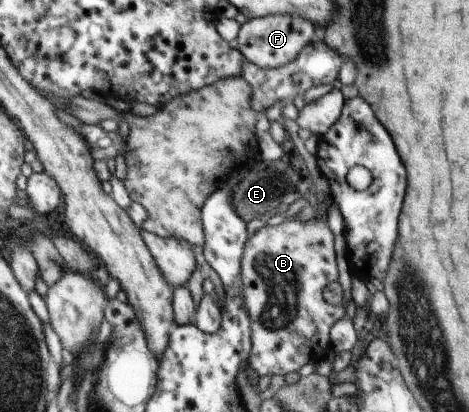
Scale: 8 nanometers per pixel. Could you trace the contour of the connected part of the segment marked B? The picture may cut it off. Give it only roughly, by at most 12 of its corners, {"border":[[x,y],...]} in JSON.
{"border":[[263,225],[239,268],[259,377],[315,363],[345,314],[333,234]]}

